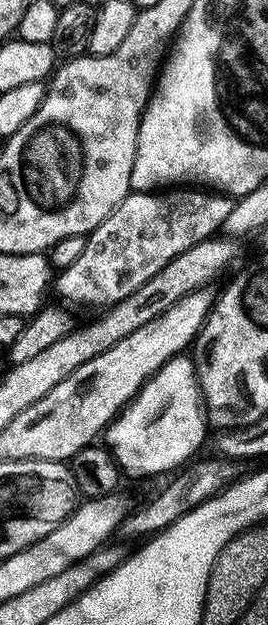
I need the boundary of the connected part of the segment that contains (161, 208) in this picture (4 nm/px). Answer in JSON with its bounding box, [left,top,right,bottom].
[56,189,235,309]

